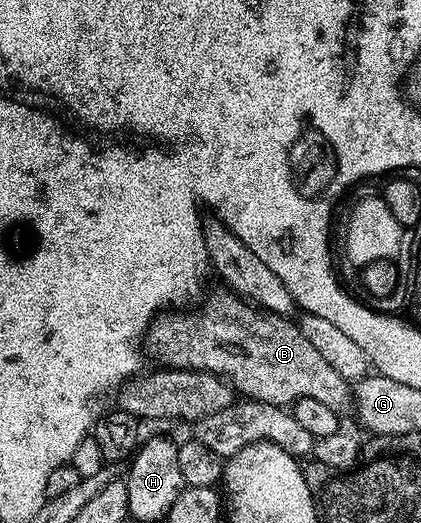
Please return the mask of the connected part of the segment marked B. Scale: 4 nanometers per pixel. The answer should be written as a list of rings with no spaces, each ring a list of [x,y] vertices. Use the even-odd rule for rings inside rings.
[[[223,290],[224,292],[212,292],[208,297],[203,297],[204,305],[200,308],[200,316],[184,316],[183,311],[180,310],[168,310],[163,314],[157,315],[156,319],[152,321],[148,326],[146,333],[146,352],[153,356],[156,360],[161,360],[161,365],[168,368],[186,368],[194,372],[213,372],[215,376],[223,376],[230,378],[230,383],[237,393],[240,392],[252,402],[259,402],[264,406],[290,406],[298,398],[314,398],[317,402],[322,402],[326,406],[330,406],[330,410],[344,414],[347,413],[348,408],[351,409],[354,404],[354,392],[350,387],[349,381],[342,378],[342,374],[338,374],[338,370],[333,370],[330,367],[330,362],[326,362],[326,358],[322,358],[322,354],[318,354],[318,350],[314,350],[309,340],[306,339],[306,334],[300,332],[299,323],[293,322],[287,315],[276,315],[273,312],[267,312],[261,310],[259,307],[253,306],[247,299],[241,295],[237,295],[231,290]]]

